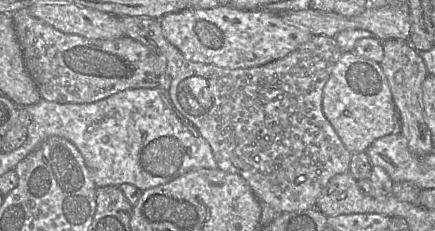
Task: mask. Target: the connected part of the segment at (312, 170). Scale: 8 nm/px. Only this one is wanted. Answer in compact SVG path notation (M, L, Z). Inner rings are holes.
M125 16L119 18L127 37L149 46L165 58L167 71L171 77L171 84L167 91L169 97L175 108L185 116L209 142L218 168L227 173L240 175L248 183L257 199L260 202L265 202L270 205L278 214L316 208L316 202L330 179L349 170L351 153L347 150L322 110L323 88L327 83L335 64L342 55L334 38L323 35L314 35L308 42L304 43L297 50L282 59L257 67L229 69L218 67L213 64L193 62L186 59L183 54L165 38L160 19L139 16Z

